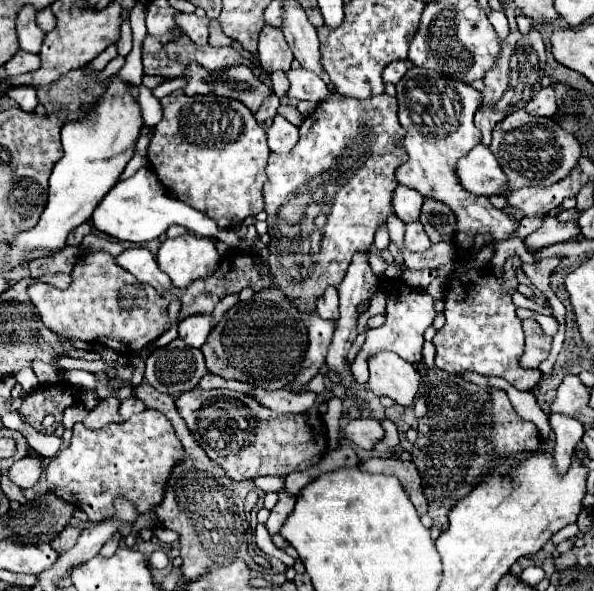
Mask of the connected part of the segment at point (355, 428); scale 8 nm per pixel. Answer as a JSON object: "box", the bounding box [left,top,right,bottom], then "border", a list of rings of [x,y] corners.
{"box":[344,418,384,450],"border":[[[360,418],[360,420],[352,420],[346,426],[344,438],[352,440],[356,446],[364,450],[374,450],[376,442],[384,438],[384,428],[376,418]]]}

